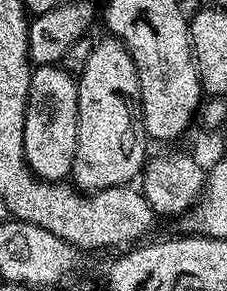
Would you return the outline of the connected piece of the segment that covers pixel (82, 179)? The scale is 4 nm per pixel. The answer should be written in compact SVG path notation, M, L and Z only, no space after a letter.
M104 38L94 42L87 65L76 76L79 121L71 179L78 191L86 193L132 184L147 162L137 66L120 39Z

